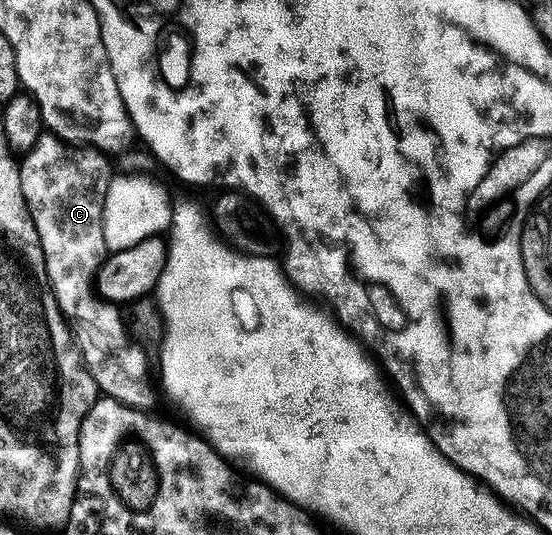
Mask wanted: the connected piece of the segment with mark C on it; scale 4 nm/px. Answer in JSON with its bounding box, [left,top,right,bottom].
[20,134,157,409]

